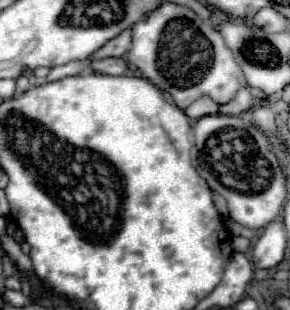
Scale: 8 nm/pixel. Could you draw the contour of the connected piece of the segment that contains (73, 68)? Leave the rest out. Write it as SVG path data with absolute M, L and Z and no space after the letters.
M84 59L84 61L78 61L78 63L66 63L66 65L60 65L60 67L54 67L48 75L48 81L58 81L58 79L64 79L64 77L70 77L70 75L78 75L86 69L86 63L90 59Z

